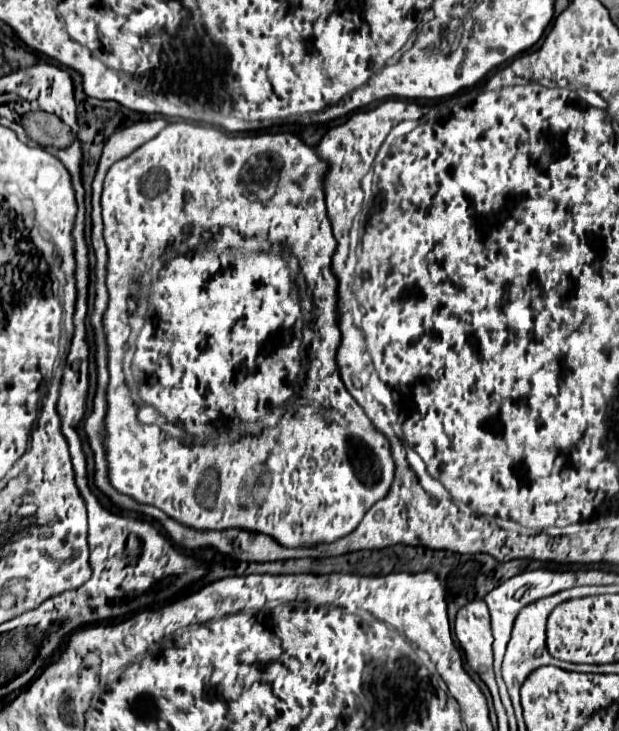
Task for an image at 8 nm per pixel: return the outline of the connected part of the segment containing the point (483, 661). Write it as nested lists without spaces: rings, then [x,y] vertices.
[[[471,601],[459,609],[455,619],[455,635],[465,651],[467,663],[487,683],[491,695],[497,699],[497,683],[493,675],[493,651],[491,651],[491,623],[485,601]]]

